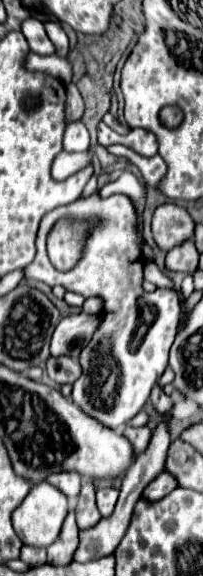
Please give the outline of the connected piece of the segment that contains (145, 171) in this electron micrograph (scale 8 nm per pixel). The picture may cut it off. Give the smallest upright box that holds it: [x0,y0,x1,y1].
[109,145,167,187]

